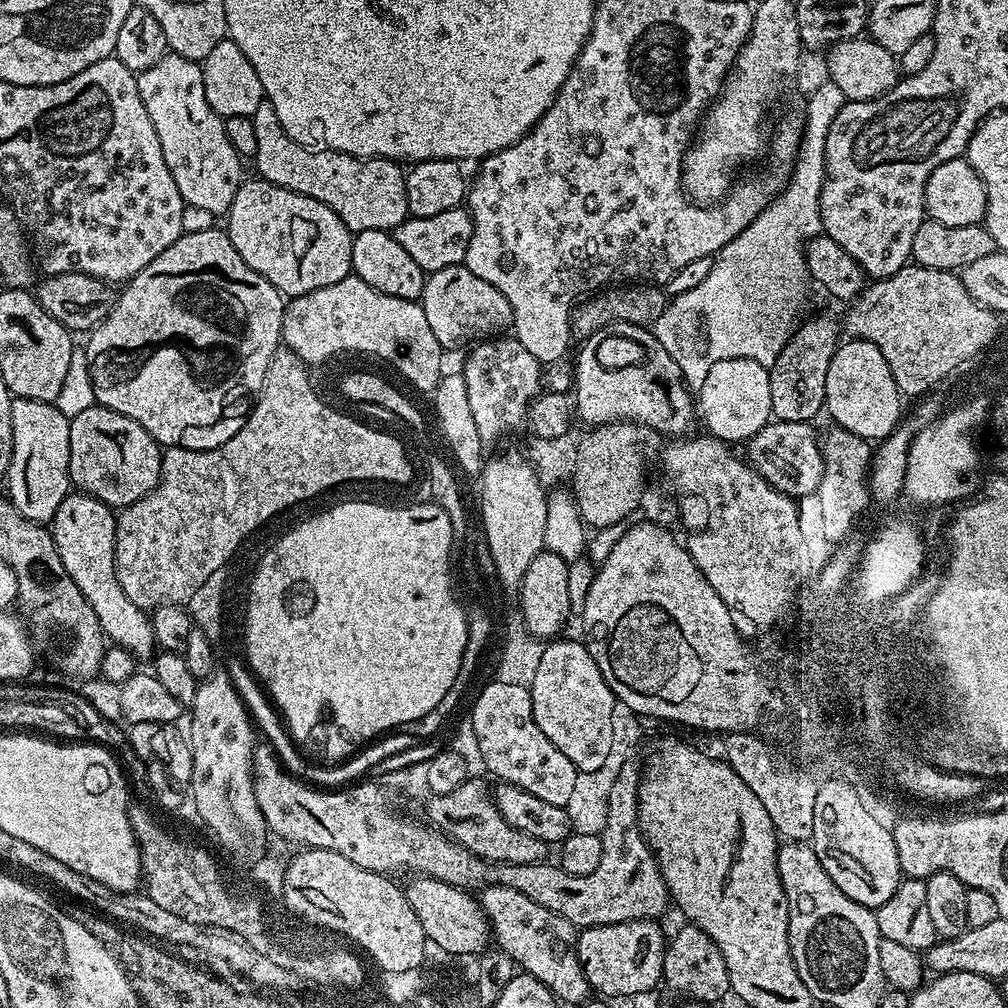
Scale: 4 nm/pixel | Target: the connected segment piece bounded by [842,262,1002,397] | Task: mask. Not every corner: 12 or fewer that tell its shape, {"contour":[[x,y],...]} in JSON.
{"contour":[[956,272],[872,280],[842,328],[920,396],[975,361],[1001,317]]}

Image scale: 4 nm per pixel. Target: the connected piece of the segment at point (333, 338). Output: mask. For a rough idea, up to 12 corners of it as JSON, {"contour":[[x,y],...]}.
{"contour":[[354,274],[291,297],[283,347],[308,366],[369,352],[435,393],[442,349],[415,300]]}

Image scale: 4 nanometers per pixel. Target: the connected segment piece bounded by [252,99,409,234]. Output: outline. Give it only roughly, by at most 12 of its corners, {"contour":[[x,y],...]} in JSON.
{"contour":[[264,99],[259,179],[330,206],[355,234],[407,220],[405,169],[304,148]]}

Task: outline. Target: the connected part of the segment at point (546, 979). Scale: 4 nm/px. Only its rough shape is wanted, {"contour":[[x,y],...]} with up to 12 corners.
{"contour":[[505,884],[478,901],[495,947],[557,1001],[589,999],[570,921]]}

